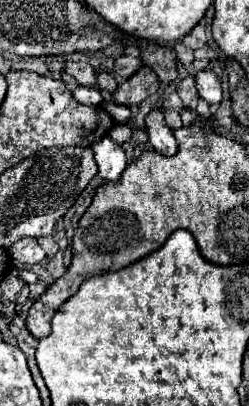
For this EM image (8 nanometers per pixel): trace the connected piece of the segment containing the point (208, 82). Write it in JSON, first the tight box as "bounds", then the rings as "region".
{"bounds":[194,70,222,104],"region":[[[200,70],[194,76],[194,82],[196,82],[198,96],[204,98],[208,104],[222,102],[222,84],[212,70]]]}

